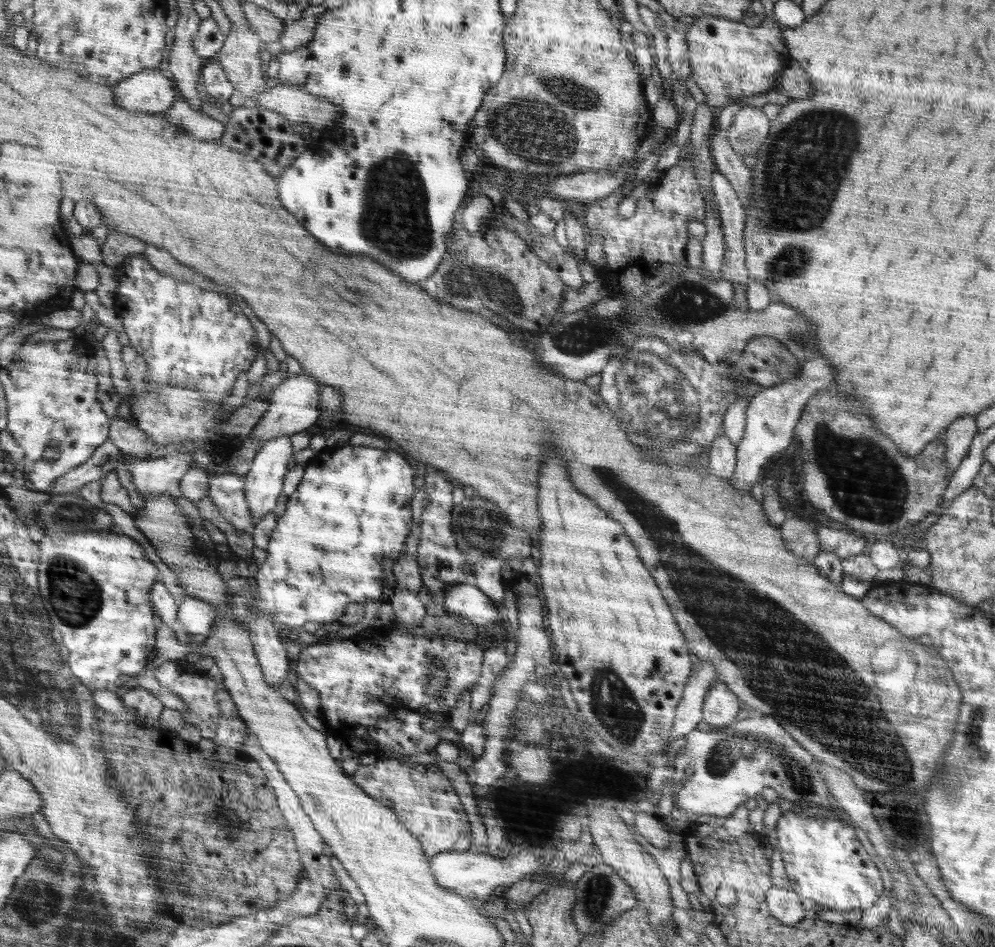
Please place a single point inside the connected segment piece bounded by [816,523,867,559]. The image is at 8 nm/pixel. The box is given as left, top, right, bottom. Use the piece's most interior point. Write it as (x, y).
(845, 544)

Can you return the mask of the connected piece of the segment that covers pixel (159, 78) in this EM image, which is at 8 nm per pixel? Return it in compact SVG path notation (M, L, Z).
M160 67L146 69L112 88L116 102L137 113L167 113L180 100L177 85L168 71Z

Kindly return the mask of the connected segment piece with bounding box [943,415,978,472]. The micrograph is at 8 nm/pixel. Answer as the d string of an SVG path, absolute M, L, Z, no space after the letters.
M960 417L952 422L948 434L943 434L944 444L947 447L947 467L953 472L958 468L961 460L966 456L969 446L978 434L975 417Z

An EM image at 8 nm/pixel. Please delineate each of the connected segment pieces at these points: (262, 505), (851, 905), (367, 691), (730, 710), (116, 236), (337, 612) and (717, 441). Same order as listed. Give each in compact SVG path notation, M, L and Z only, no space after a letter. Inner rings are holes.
M279 436L266 441L262 448L256 453L254 460L250 463L251 468L244 476L246 480L246 499L250 503L250 509L254 511L255 522L266 514L272 512L276 506L278 496L283 494L282 483L284 475L289 471L288 460L293 456L291 436Z
M785 805L775 831L791 887L804 898L814 900L814 902L802 902L803 907L808 913L818 911L820 907L836 910L871 909L875 905L874 902L881 897L880 894L883 894L884 884L880 880L878 868L872 864L868 852L862 848L860 840L856 838L854 828L848 828L848 824L839 817L834 820L826 817L804 818L798 813L795 807Z
M382 626L366 637L357 634L352 637L352 640L344 640L340 642L340 646L336 639L332 642L316 643L306 647L298 658L298 667L295 668L295 672L299 679L304 680L320 693L322 702L320 718L326 726L326 734L336 736L344 744L350 744L350 740L354 738L354 746L362 748L362 753L359 755L370 752L384 755L387 751L394 752L396 755L412 755L422 754L422 752L430 753L440 742L438 732L422 730L422 720L449 715L464 690L471 692L479 681L480 664L483 664L482 648L478 648L478 644L448 640L448 636L441 633L414 635L407 631L407 627L389 629L389 626ZM432 665L440 665L448 673L448 680L441 692L440 700L430 698L431 696L427 693L428 682L432 678L430 670ZM418 706L424 706L426 713L416 712Z
M721 681L708 689L702 708L702 727L707 730L722 730L732 724L740 710L741 701Z
M112 231L102 245L102 254L108 267L115 271L131 257L144 253L145 243L137 238Z
M344 446L336 450L318 452L304 465L304 474L300 484L286 502L286 510L278 519L272 531L269 543L267 544L267 555L258 572L252 577L250 584L243 586L239 593L231 594L231 604L229 609L233 612L233 617L242 625L248 621L249 612L266 615L273 624L283 628L302 627L306 622L333 623L334 618L340 618L345 613L347 606L353 602L389 602L391 596L398 590L397 582L393 573L394 563L404 552L404 542L410 534L410 524L412 524L412 510L410 510L410 500L414 494L414 472L412 466L406 464L402 456L396 452L386 452L370 446Z
M725 433L716 436L708 453L709 467L707 471L710 474L730 481L735 471L736 455L737 446L732 444L732 441Z

